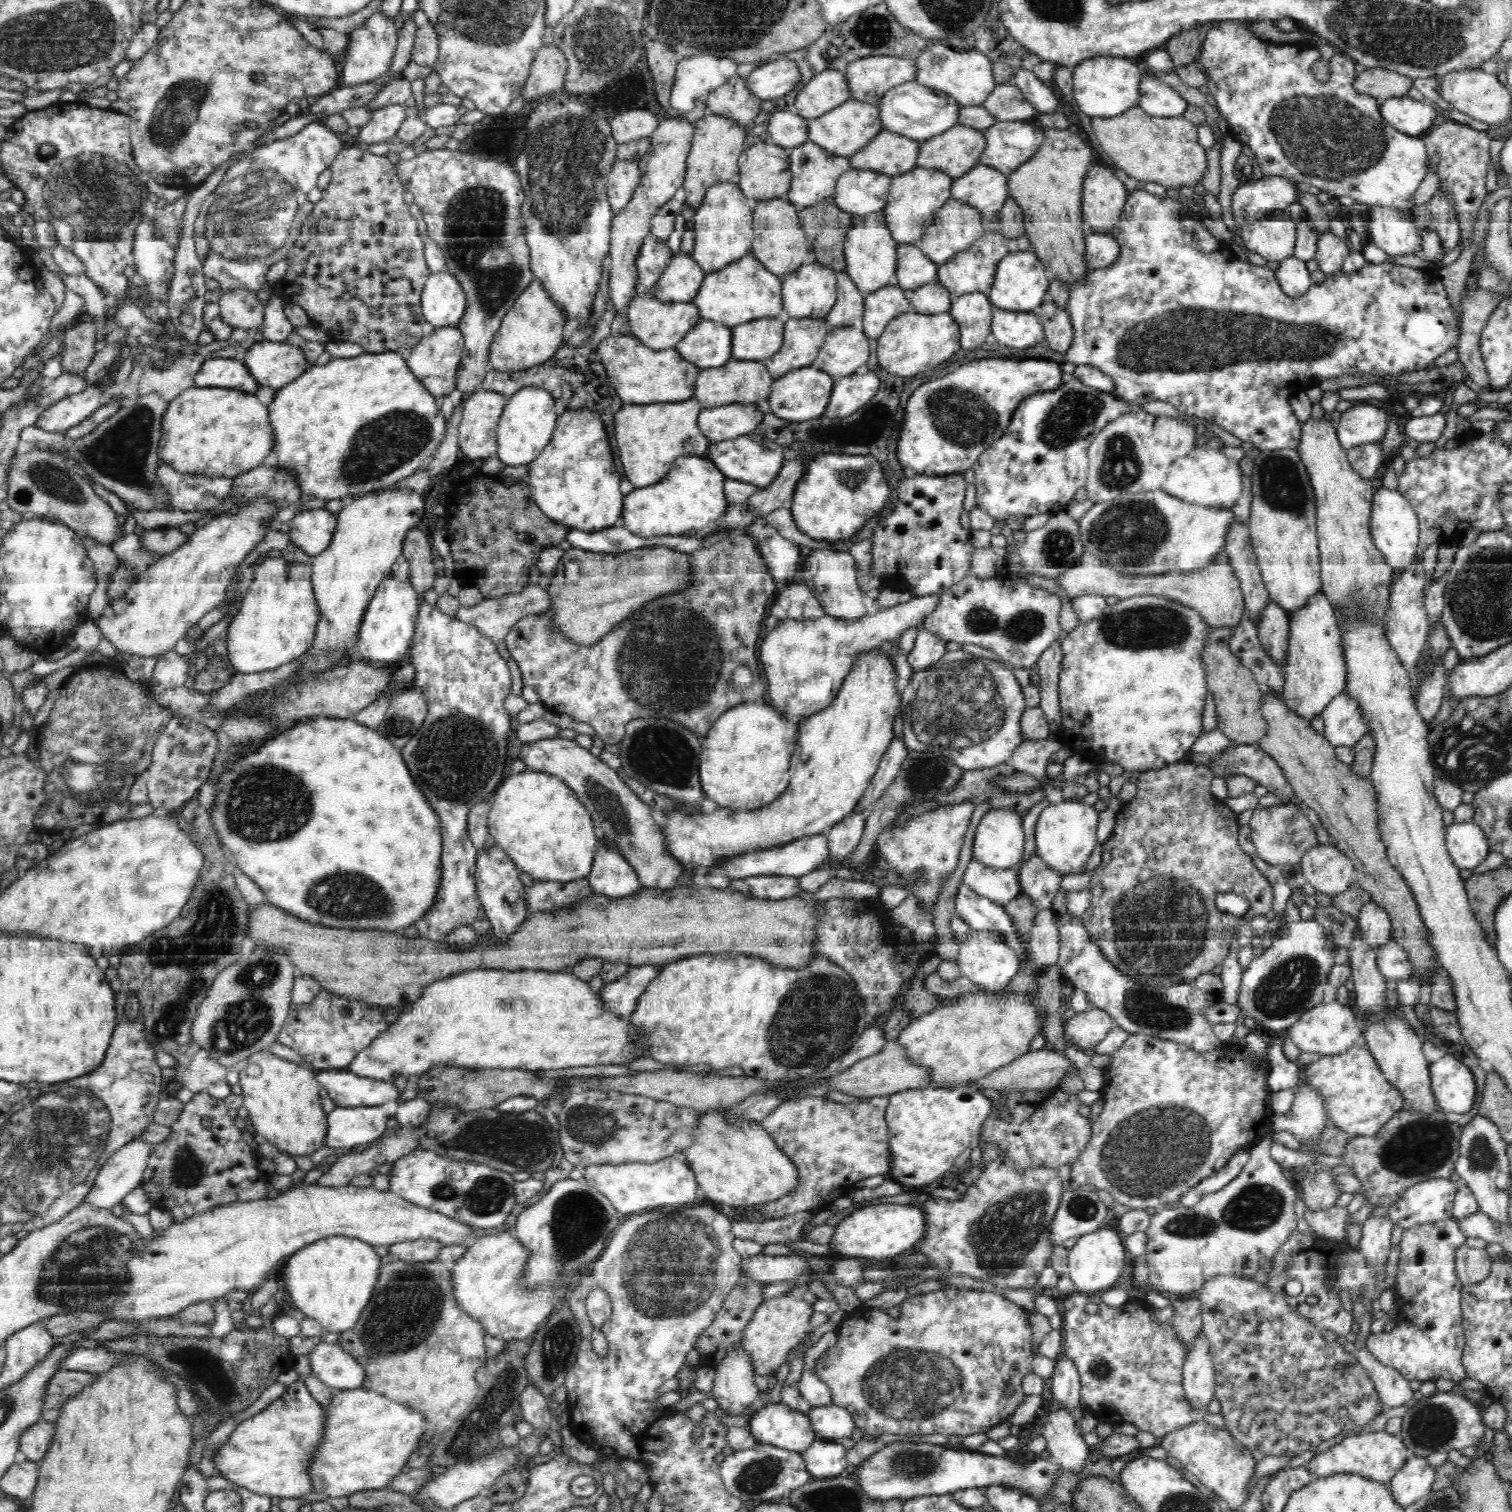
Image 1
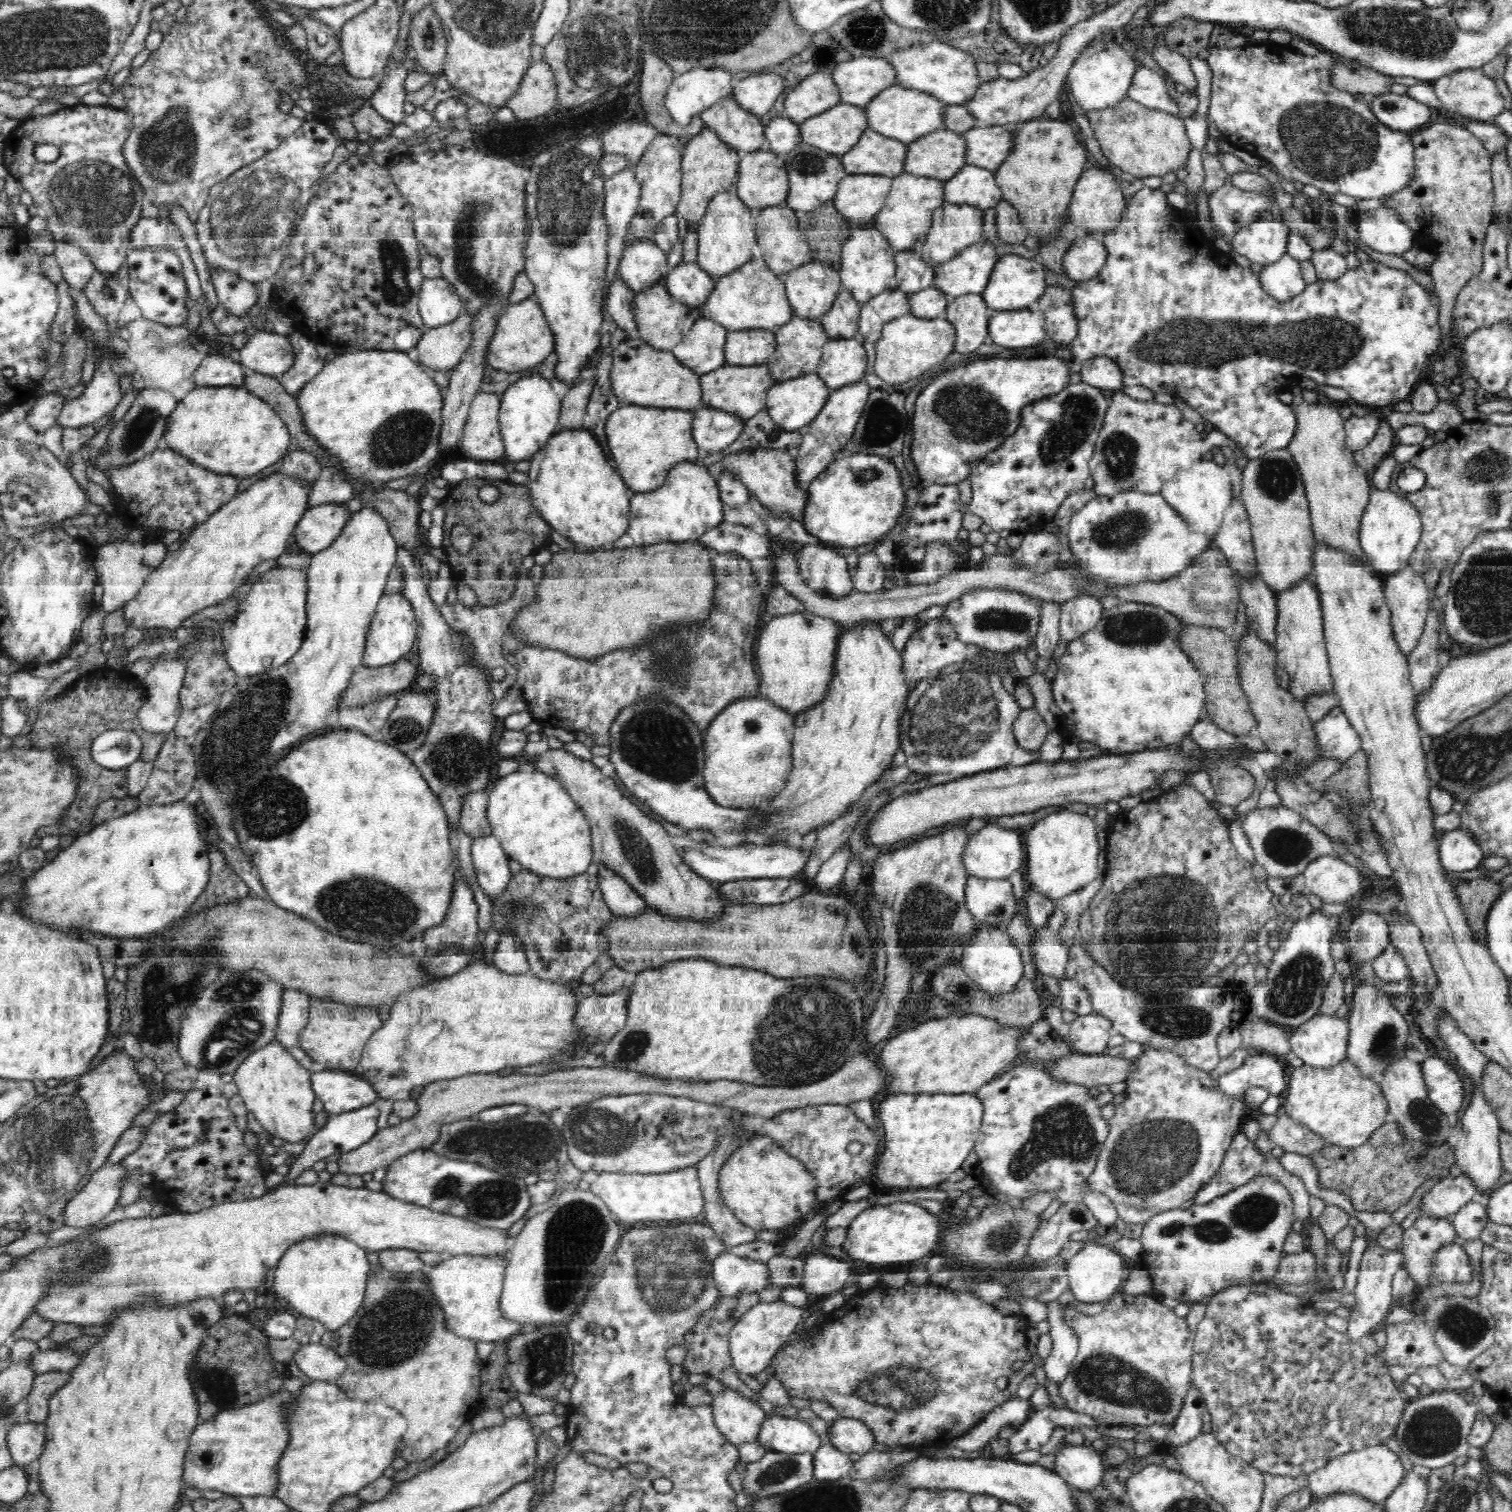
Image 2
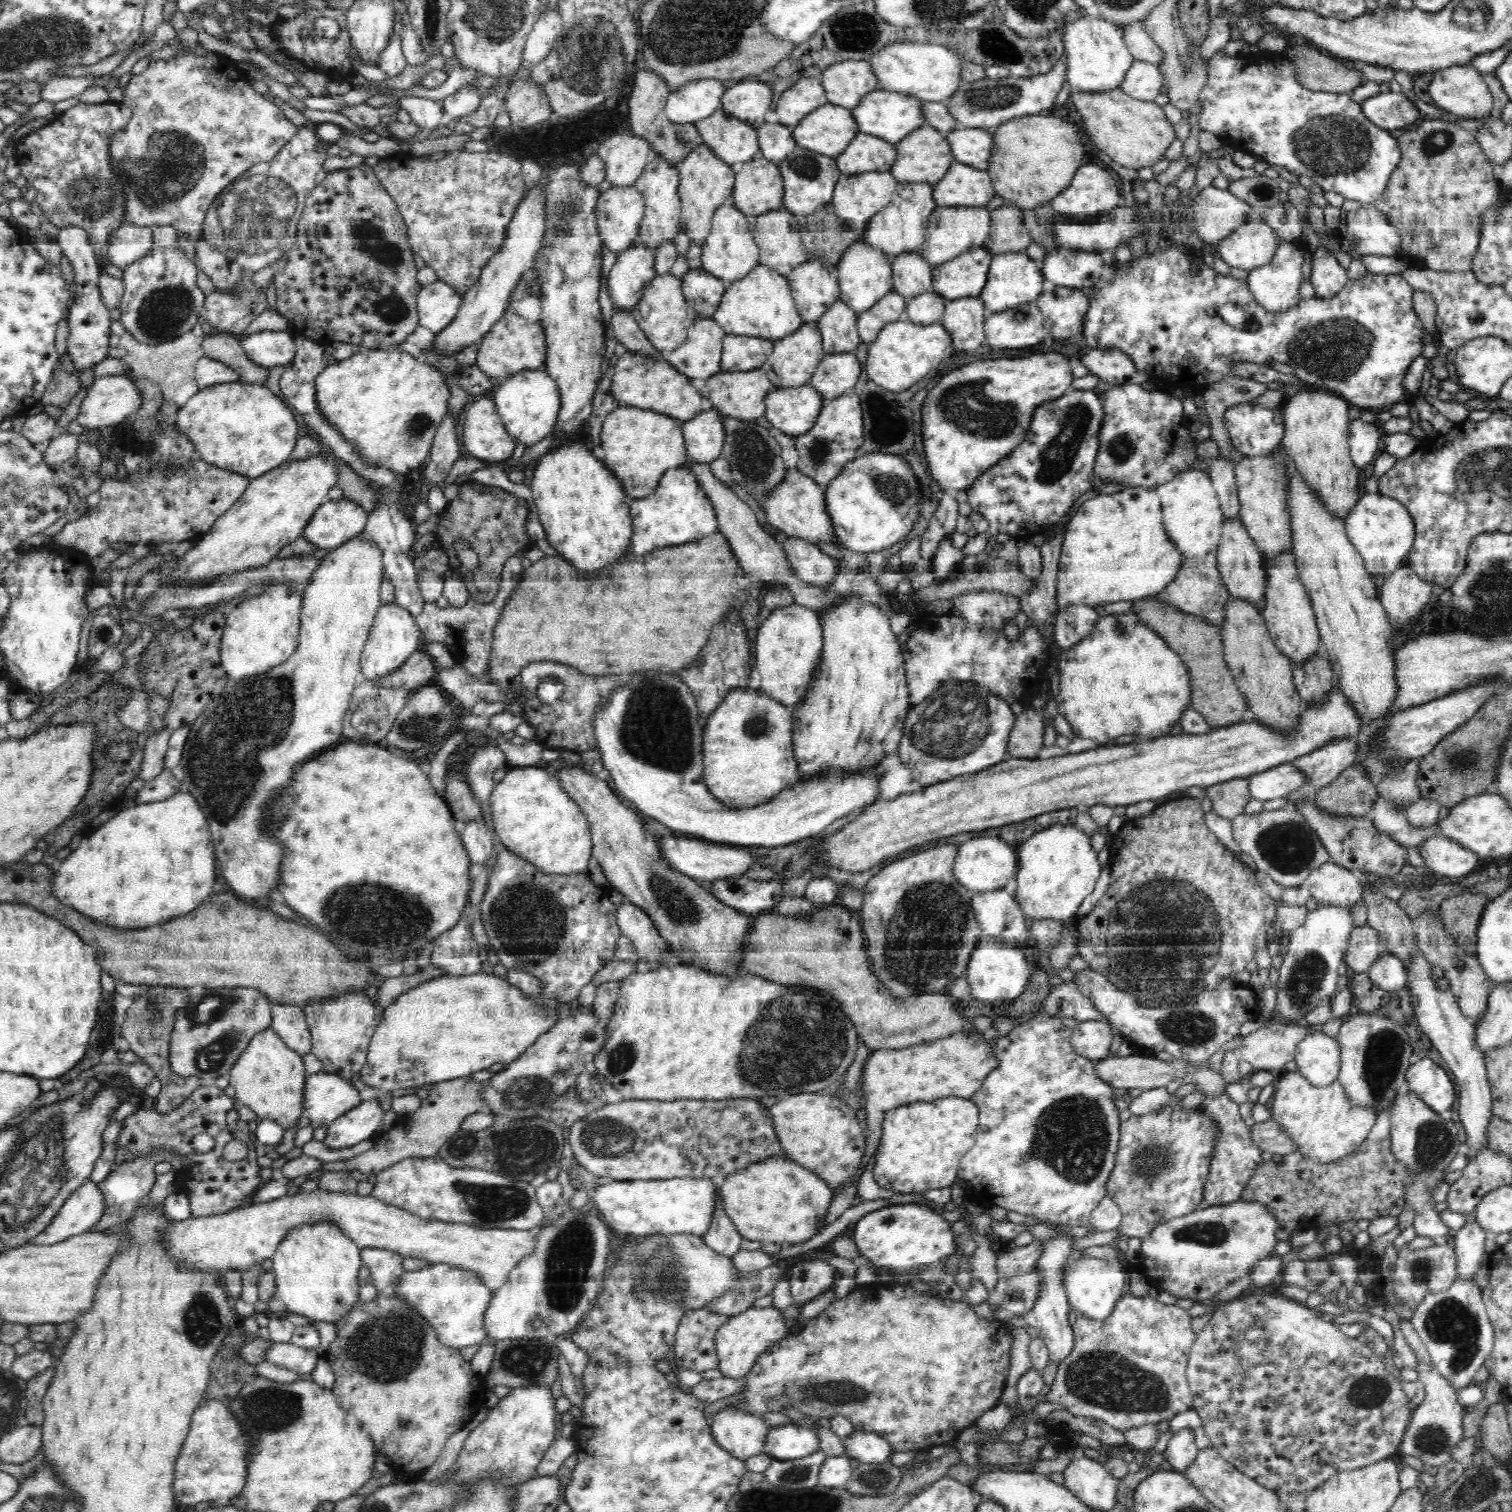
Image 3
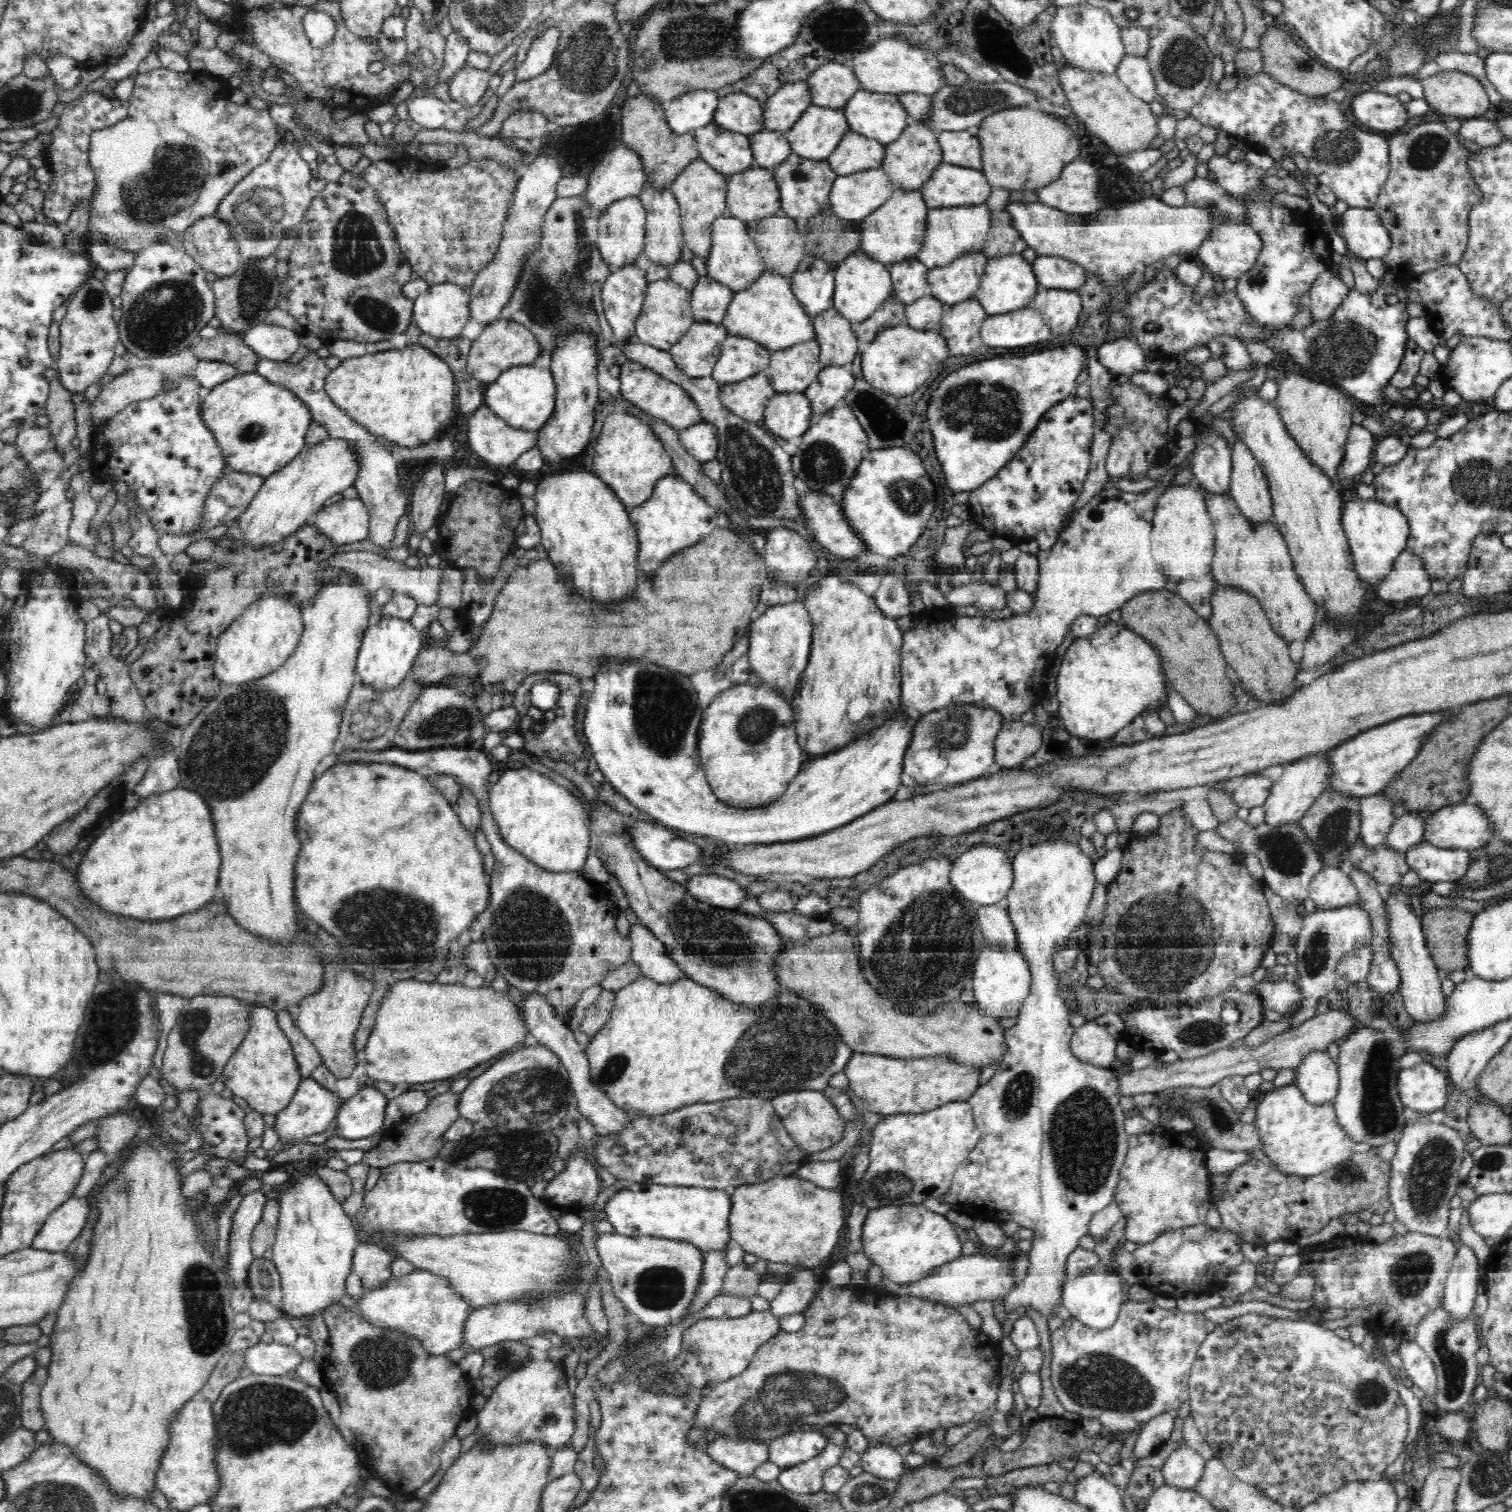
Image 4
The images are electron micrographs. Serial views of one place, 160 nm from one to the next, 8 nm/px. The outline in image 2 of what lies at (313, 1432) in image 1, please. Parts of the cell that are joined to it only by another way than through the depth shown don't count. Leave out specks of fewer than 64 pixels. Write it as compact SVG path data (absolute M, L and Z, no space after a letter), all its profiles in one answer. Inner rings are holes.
M283 1389L274 1396L262 1399L252 1406L225 1410L207 1421L199 1421L191 1434L188 1452L184 1463L184 1488L196 1490L219 1490L227 1495L239 1496L272 1496L277 1485L276 1467L288 1446L289 1434L286 1417L295 1396ZM200 1444L216 1444L222 1458L216 1466L196 1466L196 1450Z

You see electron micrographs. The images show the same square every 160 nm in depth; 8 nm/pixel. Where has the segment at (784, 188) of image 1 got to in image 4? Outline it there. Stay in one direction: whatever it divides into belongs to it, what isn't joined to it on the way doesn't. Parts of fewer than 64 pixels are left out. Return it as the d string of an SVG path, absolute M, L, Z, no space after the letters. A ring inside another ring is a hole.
M750 166L732 174L727 180L727 210L730 215L747 221L750 226L760 219L781 213L779 183L775 181L774 166Z

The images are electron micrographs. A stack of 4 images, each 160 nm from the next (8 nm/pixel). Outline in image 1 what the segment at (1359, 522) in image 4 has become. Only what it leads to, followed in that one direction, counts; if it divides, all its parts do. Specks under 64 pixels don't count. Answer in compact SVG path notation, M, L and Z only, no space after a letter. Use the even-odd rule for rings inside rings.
M1382 486L1375 492L1371 510L1371 535L1388 566L1401 571L1416 562L1419 530L1416 511L1400 491Z

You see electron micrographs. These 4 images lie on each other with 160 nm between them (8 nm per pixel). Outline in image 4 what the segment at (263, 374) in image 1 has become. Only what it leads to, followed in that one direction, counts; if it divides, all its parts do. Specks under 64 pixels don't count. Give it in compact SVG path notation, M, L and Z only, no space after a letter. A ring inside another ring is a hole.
M266 323L252 326L240 336L253 353L269 361L288 361L301 345L299 333Z

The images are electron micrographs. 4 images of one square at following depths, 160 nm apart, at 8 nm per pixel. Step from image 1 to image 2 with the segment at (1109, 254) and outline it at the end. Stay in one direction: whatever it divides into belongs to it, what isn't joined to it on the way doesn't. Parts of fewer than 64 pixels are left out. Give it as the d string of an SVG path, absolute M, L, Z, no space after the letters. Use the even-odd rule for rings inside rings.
M1090 234L1068 247L1062 261L1063 273L1072 281L1096 277L1107 261L1107 247Z

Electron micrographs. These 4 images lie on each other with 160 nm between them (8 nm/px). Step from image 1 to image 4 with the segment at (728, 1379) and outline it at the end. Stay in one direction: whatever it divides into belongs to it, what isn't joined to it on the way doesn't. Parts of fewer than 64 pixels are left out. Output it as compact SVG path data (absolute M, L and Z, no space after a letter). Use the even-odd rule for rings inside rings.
M710 1438L708 1454L728 1470L735 1470L740 1477L754 1475L754 1470L769 1461L769 1445L754 1438Z

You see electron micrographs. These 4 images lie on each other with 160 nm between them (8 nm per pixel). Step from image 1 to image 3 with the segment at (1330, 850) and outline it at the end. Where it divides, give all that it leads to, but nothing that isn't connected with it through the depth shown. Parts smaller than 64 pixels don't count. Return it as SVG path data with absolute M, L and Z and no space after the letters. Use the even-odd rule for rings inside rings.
M1326 862L1308 875L1310 893L1319 905L1352 907L1363 894L1357 872L1338 863Z

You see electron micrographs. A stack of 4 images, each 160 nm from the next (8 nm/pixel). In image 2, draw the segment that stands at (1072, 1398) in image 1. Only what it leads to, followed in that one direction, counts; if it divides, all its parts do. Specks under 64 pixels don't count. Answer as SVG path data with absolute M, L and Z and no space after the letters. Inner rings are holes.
M1058 1301L1048 1303L1046 1321L1050 1325L1049 1337L1053 1340L1050 1354L1044 1359L1043 1370L1046 1381L1057 1383L1058 1386L1068 1380L1070 1368L1074 1364L1079 1350L1076 1333L1072 1332L1065 1322L1064 1306Z

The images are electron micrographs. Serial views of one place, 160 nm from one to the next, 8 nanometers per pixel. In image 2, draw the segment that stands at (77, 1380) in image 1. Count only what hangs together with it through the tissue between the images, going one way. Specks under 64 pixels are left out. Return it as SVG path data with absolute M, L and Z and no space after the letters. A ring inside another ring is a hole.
M68 1371L37 1375L28 1394L28 1418L32 1422L44 1423L50 1413L51 1398L72 1380Z

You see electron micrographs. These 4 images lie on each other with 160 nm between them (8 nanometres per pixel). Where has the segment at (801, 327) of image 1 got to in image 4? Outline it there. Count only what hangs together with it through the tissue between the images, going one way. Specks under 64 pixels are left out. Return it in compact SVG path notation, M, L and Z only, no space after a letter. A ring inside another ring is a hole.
M815 338L808 341L772 352L765 371L776 393L803 393L820 374L820 344Z

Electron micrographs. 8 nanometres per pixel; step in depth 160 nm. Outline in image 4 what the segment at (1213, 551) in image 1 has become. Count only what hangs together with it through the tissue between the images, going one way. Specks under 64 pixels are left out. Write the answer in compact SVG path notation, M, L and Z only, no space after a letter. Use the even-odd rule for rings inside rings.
M1149 488L1138 493L1131 493L1119 490L1102 490L1096 493L1092 500L1089 500L1082 508L1074 511L1059 534L1058 540L1048 550L1038 552L1040 564L1038 586L1033 592L1034 602L1032 608L1024 614L1013 614L1010 618L1000 617L999 619L990 619L990 617L978 616L958 616L956 620L915 620L916 624L903 633L903 645L901 646L901 691L900 700L902 710L908 715L912 722L917 721L921 716L934 710L942 710L946 706L956 702L972 703L976 706L991 706L1003 715L1003 719L1008 722L1020 719L1024 712L1031 710L1035 713L1035 721L1042 728L1050 722L1053 717L1058 717L1059 700L1057 698L1057 675L1063 656L1067 648L1074 642L1074 635L1068 633L1072 622L1076 617L1082 614L1092 614L1105 620L1105 617L1113 610L1119 609L1129 598L1135 597L1140 593L1164 589L1167 586L1168 577L1160 571L1159 564L1153 558L1151 553L1151 530L1153 527L1153 516L1157 502L1160 498L1160 488Z

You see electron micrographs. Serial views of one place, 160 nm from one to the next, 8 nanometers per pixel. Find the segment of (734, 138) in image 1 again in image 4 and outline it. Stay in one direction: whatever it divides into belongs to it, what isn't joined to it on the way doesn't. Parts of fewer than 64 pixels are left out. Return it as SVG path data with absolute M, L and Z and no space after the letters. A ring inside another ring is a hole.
M693 159L678 178L669 186L676 197L681 212L683 246L691 250L698 258L706 259L711 244L711 226L716 218L728 215L727 210L727 180L728 176L714 170L704 159Z

